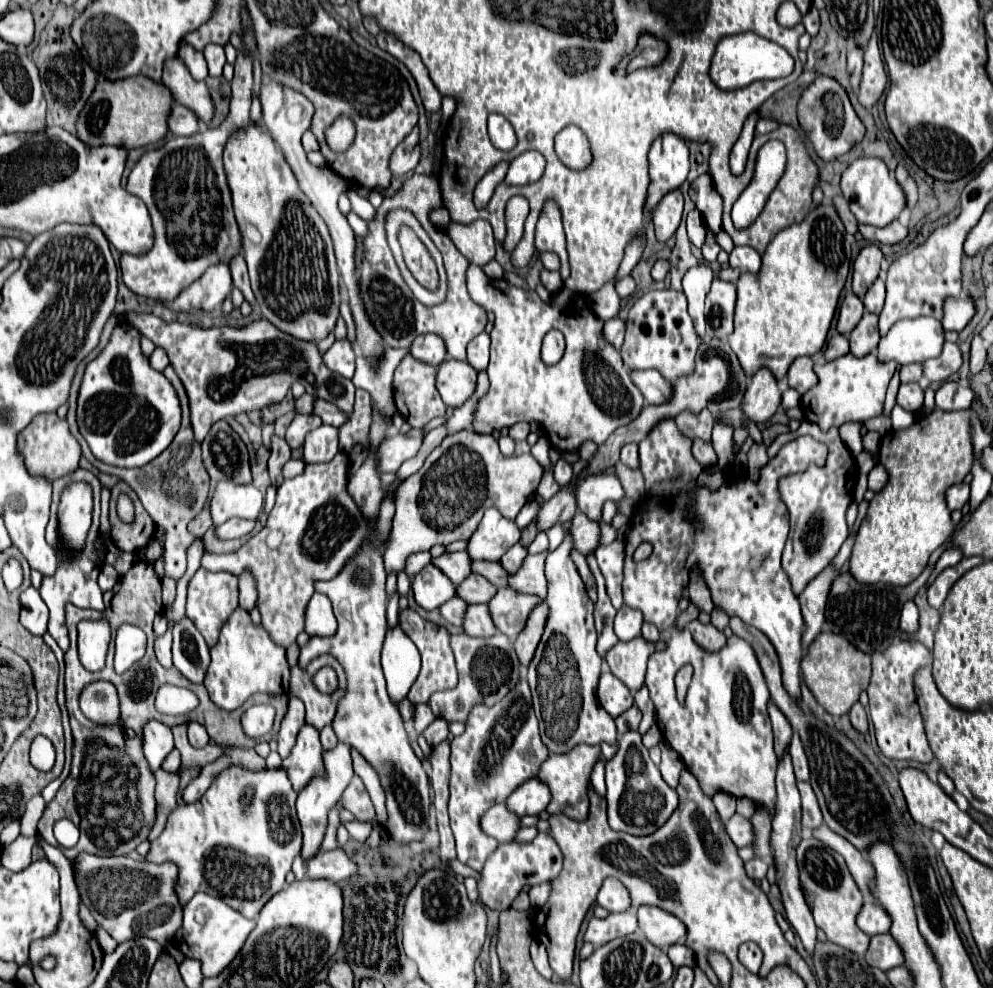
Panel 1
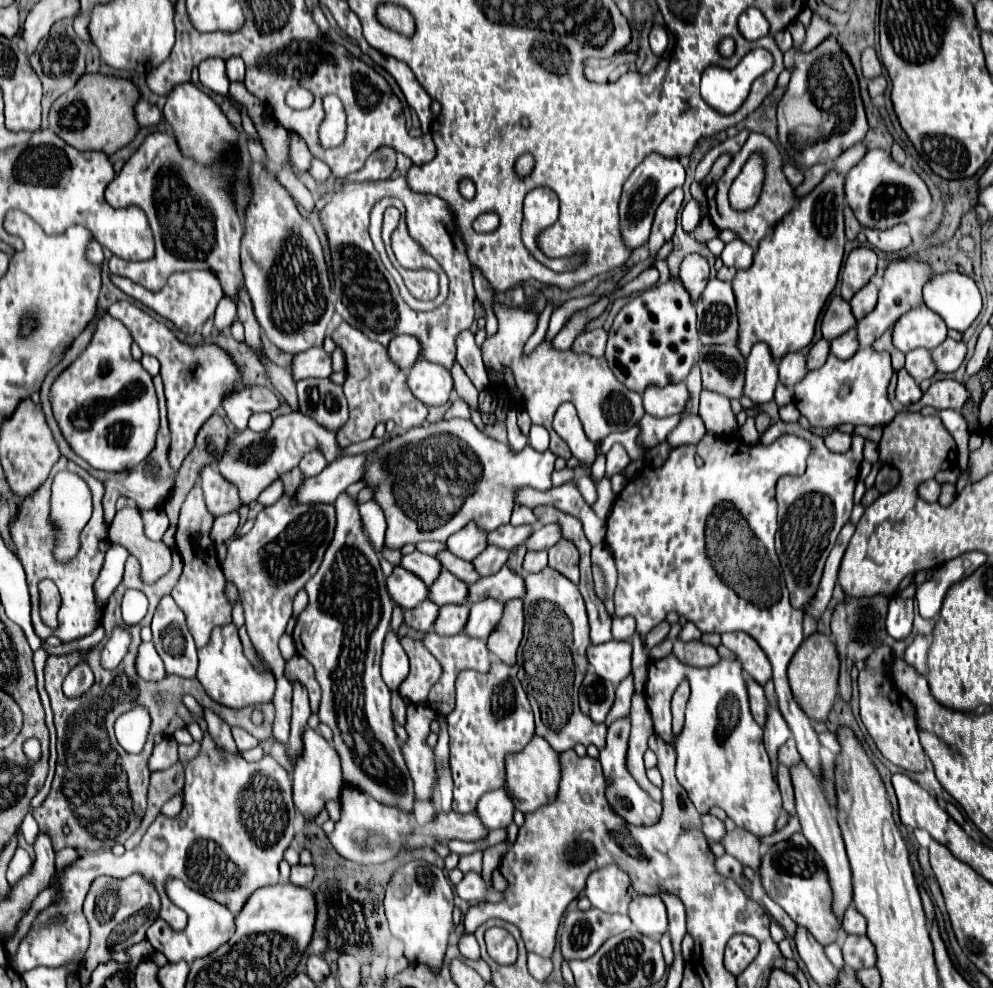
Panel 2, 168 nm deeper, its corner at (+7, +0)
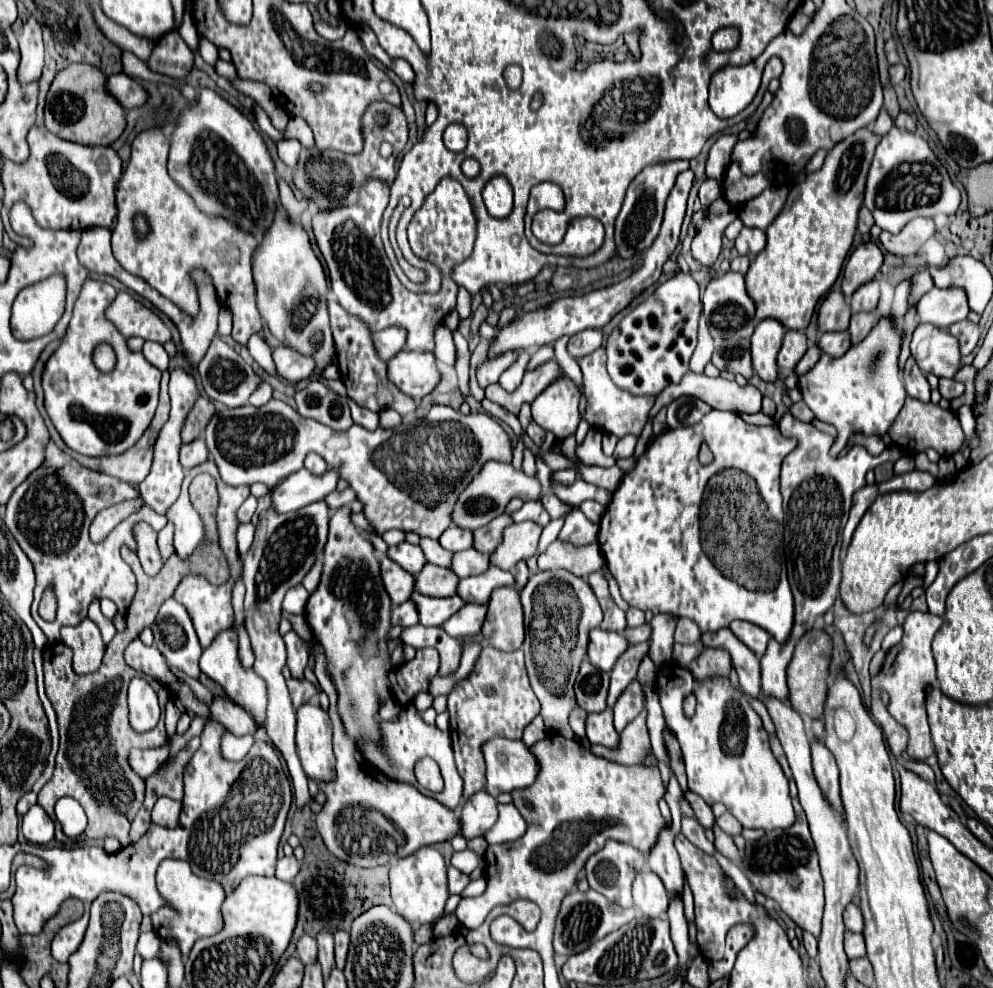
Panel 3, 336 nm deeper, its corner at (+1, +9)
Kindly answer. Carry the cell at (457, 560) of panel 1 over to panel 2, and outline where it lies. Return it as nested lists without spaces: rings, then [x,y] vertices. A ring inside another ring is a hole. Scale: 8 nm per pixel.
[[[414,550],[412,554],[406,554],[402,556],[400,560],[400,566],[412,574],[416,574],[426,586],[432,584],[432,580],[436,580],[436,576],[440,574],[440,564],[436,564],[436,558],[434,556],[428,556],[428,554],[422,554],[418,550]]]

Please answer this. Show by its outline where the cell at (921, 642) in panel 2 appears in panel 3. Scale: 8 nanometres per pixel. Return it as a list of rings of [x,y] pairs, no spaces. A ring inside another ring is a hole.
[[[920,611],[910,613],[904,623],[902,641],[894,647],[894,651],[890,651],[882,671],[872,679],[872,685],[884,689],[890,695],[890,703],[886,709],[900,725],[906,727],[910,735],[906,753],[916,761],[926,761],[932,755],[932,739],[926,721],[926,687],[936,681],[936,665],[932,659],[930,645],[940,625],[942,625],[942,617],[934,617],[930,613],[920,613]]]

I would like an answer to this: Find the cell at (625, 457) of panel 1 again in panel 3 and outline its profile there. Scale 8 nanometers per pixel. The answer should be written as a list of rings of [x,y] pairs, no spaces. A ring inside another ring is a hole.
[[[624,435],[624,437],[618,441],[616,449],[614,449],[614,457],[616,457],[616,459],[630,457],[630,455],[634,453],[634,449],[636,449],[636,441],[638,441],[636,435]]]

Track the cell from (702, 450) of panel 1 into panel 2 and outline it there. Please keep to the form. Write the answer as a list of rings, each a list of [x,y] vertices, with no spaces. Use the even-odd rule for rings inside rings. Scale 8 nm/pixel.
[[[684,414],[678,422],[678,426],[668,434],[666,442],[670,446],[680,446],[680,444],[696,444],[700,436],[704,436],[704,422],[698,414]]]

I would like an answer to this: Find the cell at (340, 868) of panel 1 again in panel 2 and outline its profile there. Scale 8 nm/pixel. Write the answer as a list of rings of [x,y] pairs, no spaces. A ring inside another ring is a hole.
[[[296,864],[296,866],[292,866],[292,870],[290,870],[290,882],[292,882],[294,886],[306,886],[308,882],[312,882],[312,876],[314,876],[312,866]]]

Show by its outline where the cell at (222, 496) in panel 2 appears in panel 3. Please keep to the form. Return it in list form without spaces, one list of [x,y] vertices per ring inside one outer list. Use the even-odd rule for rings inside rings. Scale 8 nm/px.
[[[196,439],[188,445],[182,445],[182,449],[180,449],[180,463],[184,469],[192,469],[198,463],[204,463],[206,459],[210,459],[210,455],[206,451],[204,439]]]

